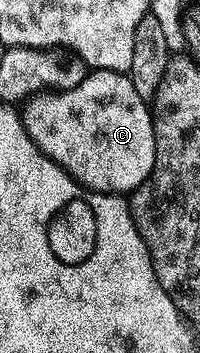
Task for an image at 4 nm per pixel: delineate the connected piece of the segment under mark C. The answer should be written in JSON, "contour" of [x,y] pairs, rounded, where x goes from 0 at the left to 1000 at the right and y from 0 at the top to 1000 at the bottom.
{"contour":[[[470,198],[380,246],[195,266],[125,306],[130,382],[180,402],[185,428],[260,448],[415,535],[660,550],[745,513],[780,448],[770,331],[740,286],[680,266],[645,212]]]}

